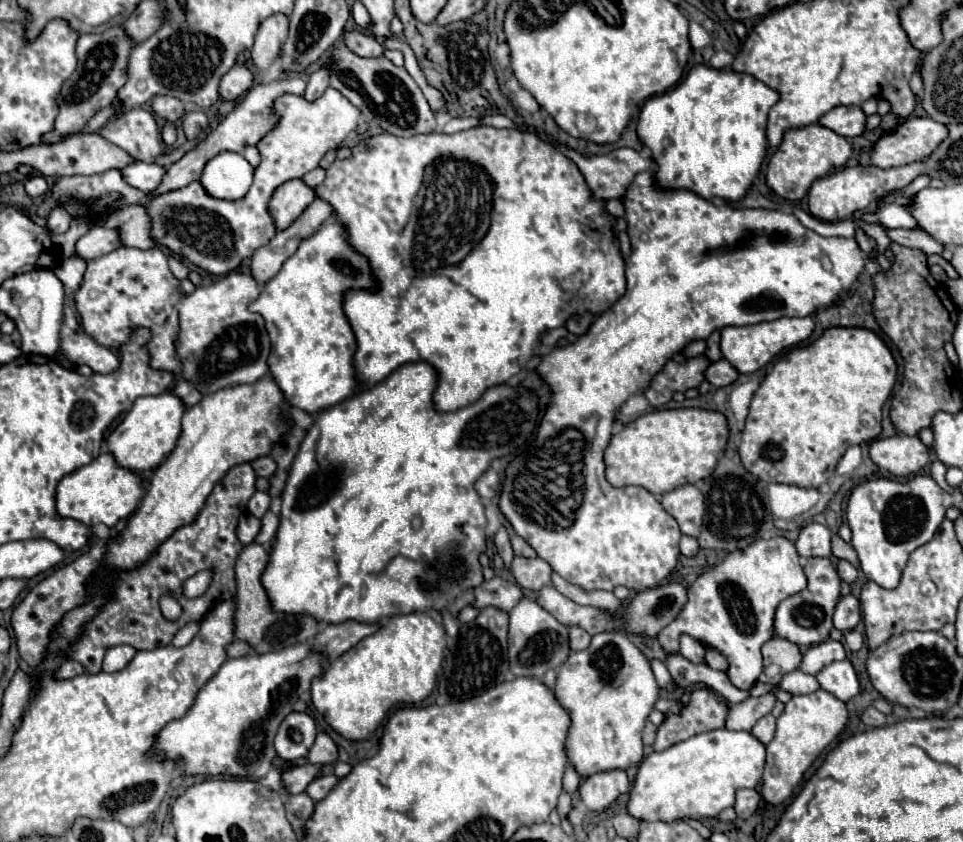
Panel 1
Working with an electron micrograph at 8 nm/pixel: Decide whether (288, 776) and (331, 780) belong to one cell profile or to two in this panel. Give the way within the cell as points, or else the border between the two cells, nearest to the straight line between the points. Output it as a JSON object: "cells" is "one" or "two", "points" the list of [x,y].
{"cells":"two","points":[[305,792],[305,789],[307,789],[307,787],[324,772]]}

